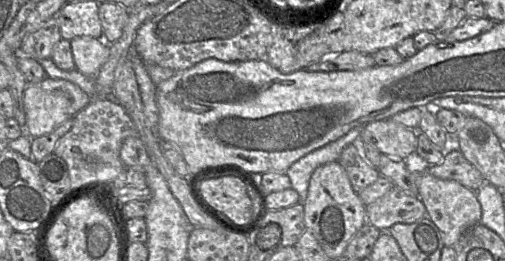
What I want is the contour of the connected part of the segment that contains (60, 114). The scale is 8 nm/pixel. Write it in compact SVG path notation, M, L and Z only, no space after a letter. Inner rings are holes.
M46 77L37 83L27 83L23 91L23 108L28 135L35 138L52 132L60 124L72 119L91 100L78 86L65 80Z

